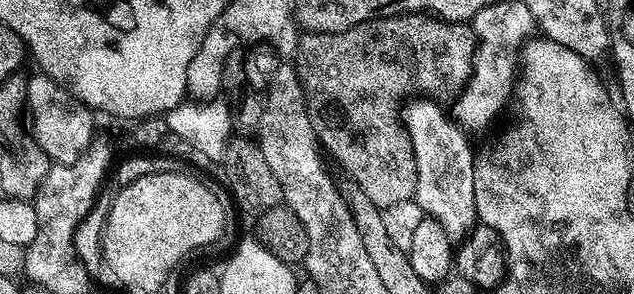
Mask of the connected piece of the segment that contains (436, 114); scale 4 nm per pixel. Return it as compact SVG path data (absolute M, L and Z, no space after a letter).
M417 100L408 105L404 113L404 125L415 149L417 164L414 199L424 215L438 220L453 240L463 240L477 225L473 200L475 154L467 143L468 135L450 117L447 119L443 110L437 101Z

